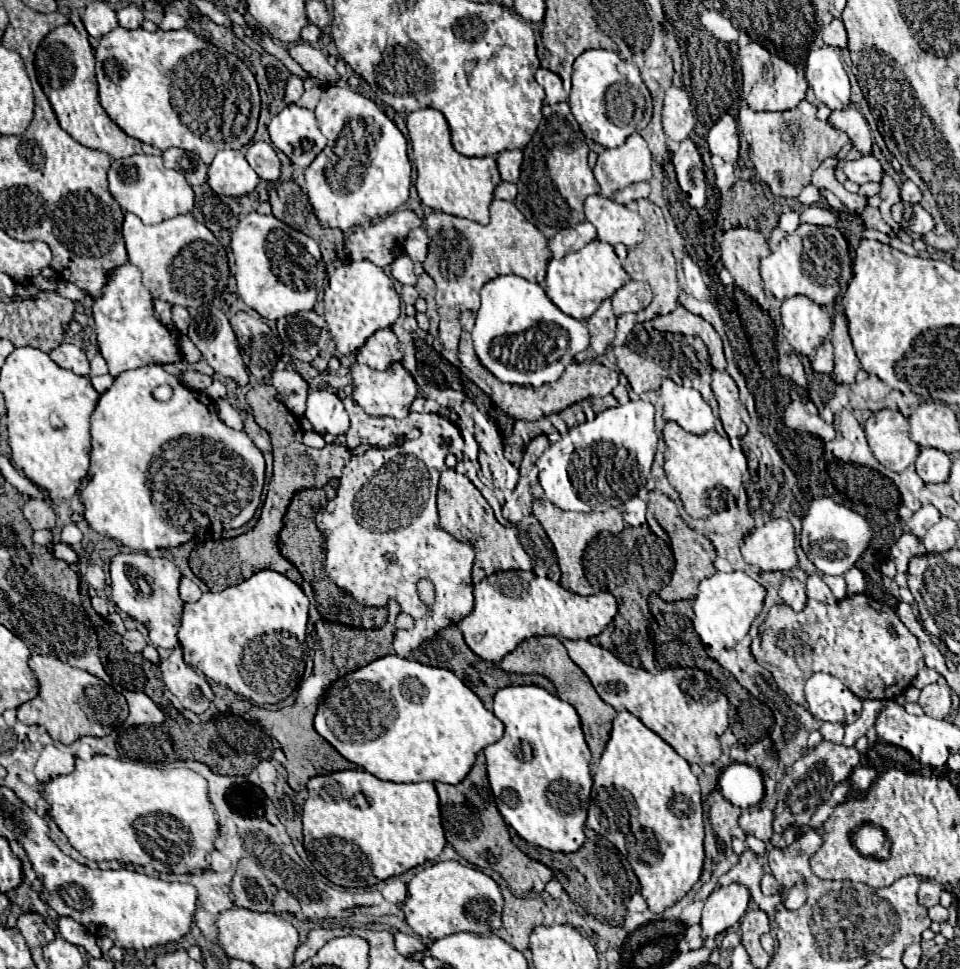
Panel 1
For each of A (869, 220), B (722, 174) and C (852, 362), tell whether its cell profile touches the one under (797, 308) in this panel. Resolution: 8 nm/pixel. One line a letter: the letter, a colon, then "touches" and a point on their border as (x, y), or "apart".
A: apart
B: apart
C: touches (831, 325)

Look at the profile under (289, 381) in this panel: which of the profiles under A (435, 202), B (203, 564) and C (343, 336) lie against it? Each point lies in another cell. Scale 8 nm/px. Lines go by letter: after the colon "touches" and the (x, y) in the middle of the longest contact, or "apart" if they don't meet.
A: apart
B: touches (291, 410)
C: apart

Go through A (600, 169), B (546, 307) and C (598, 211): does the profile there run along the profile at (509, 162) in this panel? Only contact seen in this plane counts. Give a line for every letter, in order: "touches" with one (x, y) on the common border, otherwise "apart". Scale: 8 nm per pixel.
A: apart
B: apart
C: apart

